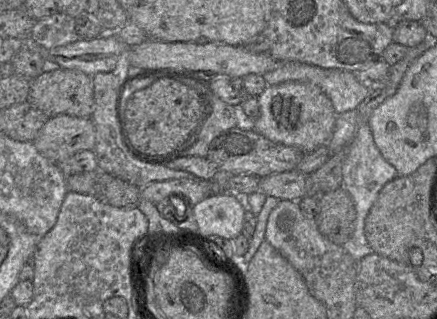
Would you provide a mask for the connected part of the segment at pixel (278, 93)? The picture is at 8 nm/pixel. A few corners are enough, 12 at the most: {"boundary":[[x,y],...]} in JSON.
{"boundary":[[267,85],[257,133],[311,152],[337,119],[320,87]]}

